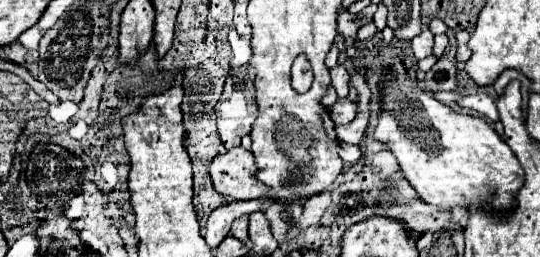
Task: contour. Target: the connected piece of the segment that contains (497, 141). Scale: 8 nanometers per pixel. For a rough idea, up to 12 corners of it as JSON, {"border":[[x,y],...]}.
{"border":[[398,57],[374,139],[422,201],[508,211],[524,173],[486,119]]}

